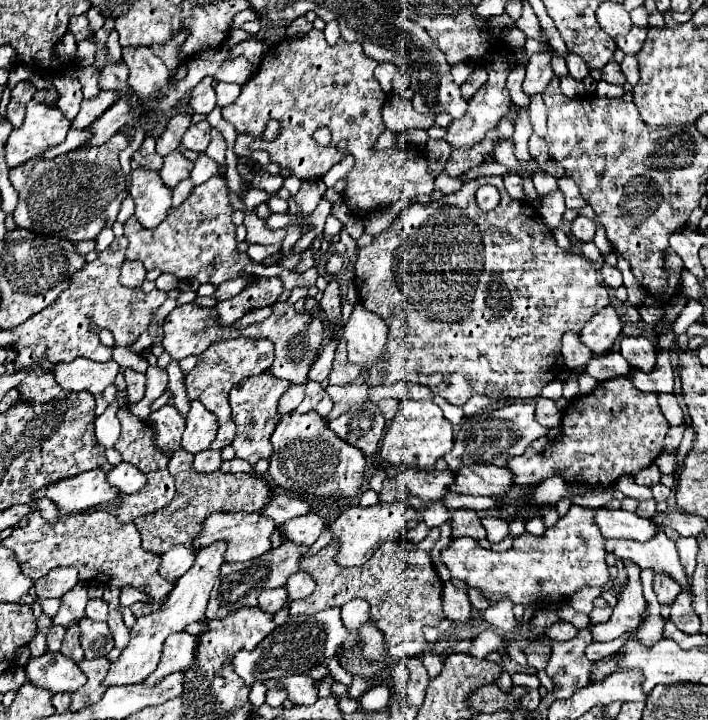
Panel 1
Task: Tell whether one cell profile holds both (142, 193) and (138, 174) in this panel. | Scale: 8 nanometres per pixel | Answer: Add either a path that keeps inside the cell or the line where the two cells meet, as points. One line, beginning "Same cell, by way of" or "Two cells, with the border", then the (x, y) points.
Same cell, by way of (144, 184)

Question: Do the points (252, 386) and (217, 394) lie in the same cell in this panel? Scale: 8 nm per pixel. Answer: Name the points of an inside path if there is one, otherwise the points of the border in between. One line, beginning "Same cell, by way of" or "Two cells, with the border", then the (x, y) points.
Two cells, with the border (231, 446), (235, 438), (236, 425), (232, 420), (232, 411), (228, 400), (229, 393), (239, 381), (250, 376), (268, 372)

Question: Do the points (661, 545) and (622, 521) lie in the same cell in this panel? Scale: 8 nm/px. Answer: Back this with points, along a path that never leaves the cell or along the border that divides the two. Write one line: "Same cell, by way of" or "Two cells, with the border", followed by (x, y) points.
Two cells, with the border (606, 540), (628, 539), (631, 541), (646, 543), (647, 541), (654, 539), (661, 529)

